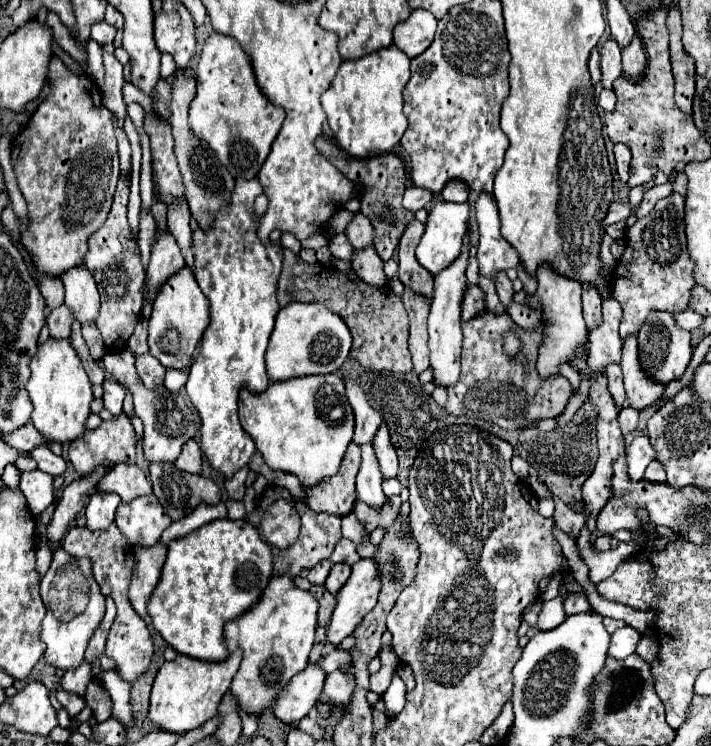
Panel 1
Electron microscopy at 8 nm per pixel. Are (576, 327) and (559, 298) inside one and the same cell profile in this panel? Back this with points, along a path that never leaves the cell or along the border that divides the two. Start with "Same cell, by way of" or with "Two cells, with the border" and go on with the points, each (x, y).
Same cell, by way of (573, 313)

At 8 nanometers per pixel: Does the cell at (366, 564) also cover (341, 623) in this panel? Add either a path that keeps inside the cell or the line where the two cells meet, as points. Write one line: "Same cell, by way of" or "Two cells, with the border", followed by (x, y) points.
Same cell, by way of (341, 619)

